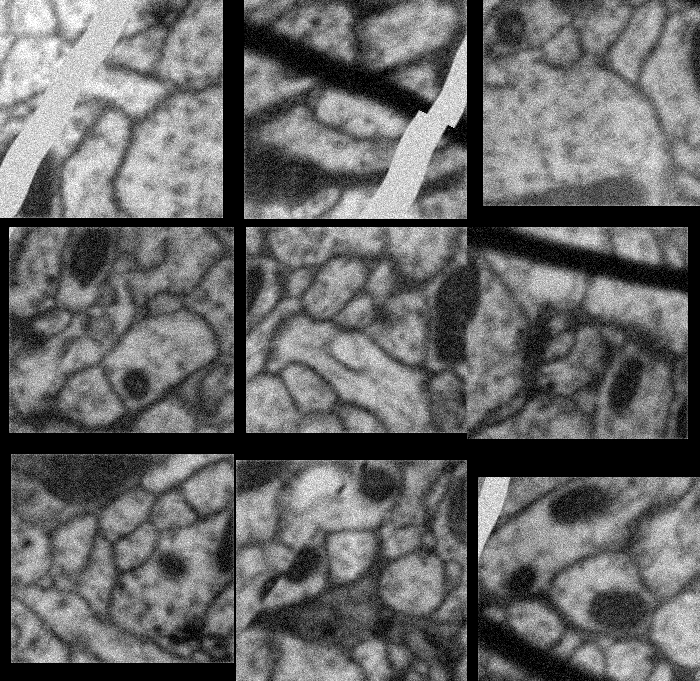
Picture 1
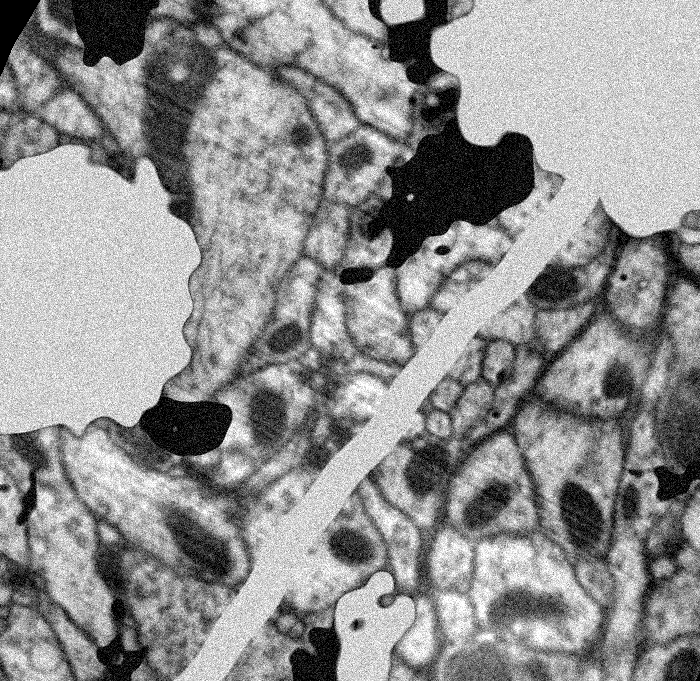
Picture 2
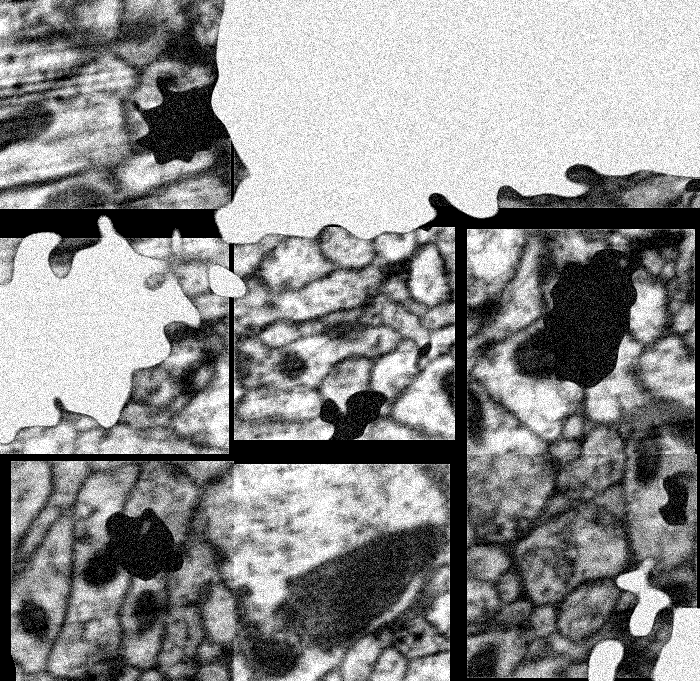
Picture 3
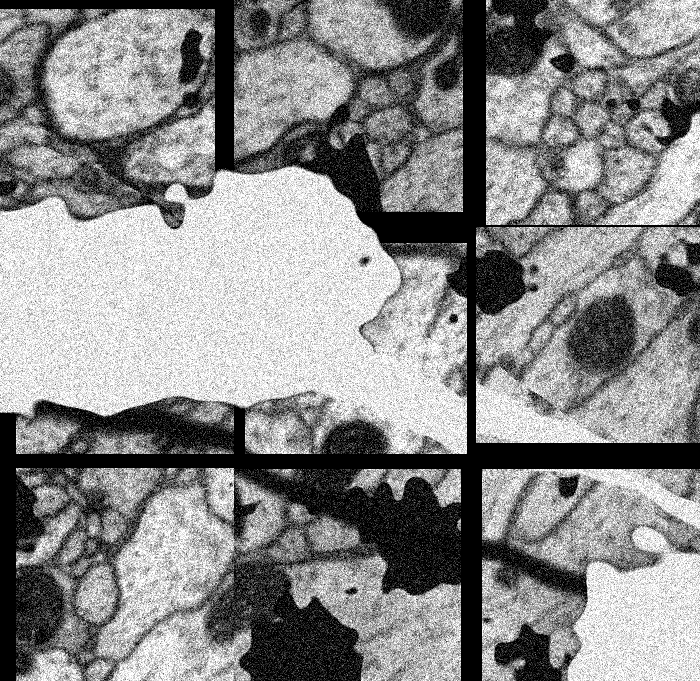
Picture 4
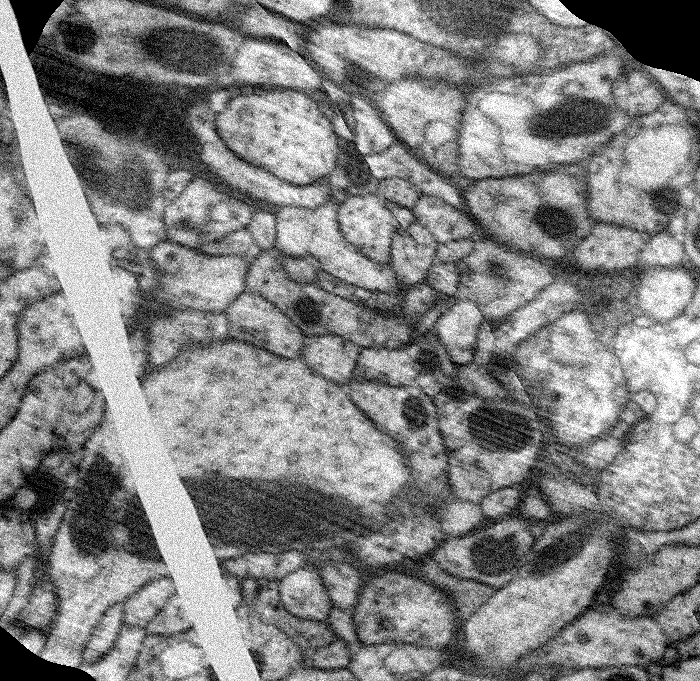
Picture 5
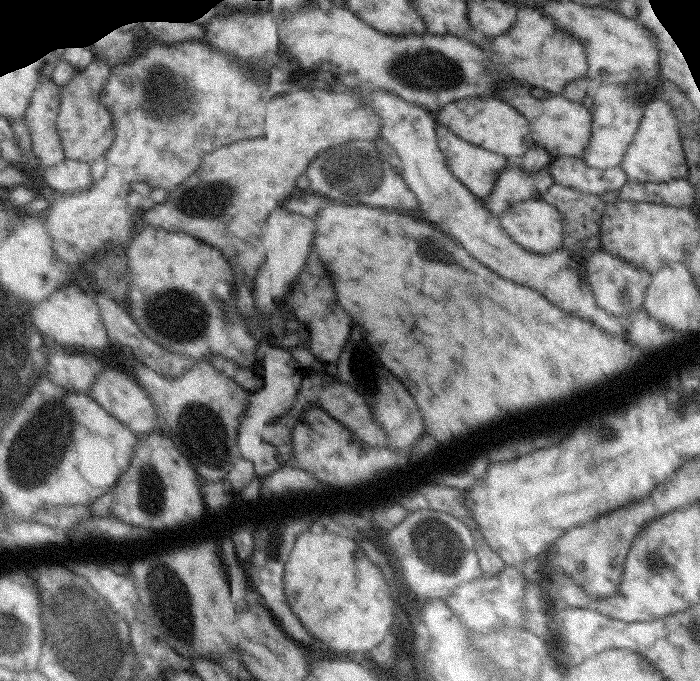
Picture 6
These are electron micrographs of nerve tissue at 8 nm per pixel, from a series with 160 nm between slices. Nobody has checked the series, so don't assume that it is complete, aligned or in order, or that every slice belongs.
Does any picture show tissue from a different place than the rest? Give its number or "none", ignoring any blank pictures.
4

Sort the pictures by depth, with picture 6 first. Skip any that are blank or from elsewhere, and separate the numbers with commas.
6, 2, 5, 3, 1

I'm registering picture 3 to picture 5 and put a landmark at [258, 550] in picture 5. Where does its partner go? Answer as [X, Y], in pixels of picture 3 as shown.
[391, 606]

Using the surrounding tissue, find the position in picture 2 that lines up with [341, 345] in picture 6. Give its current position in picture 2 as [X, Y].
[291, 356]

